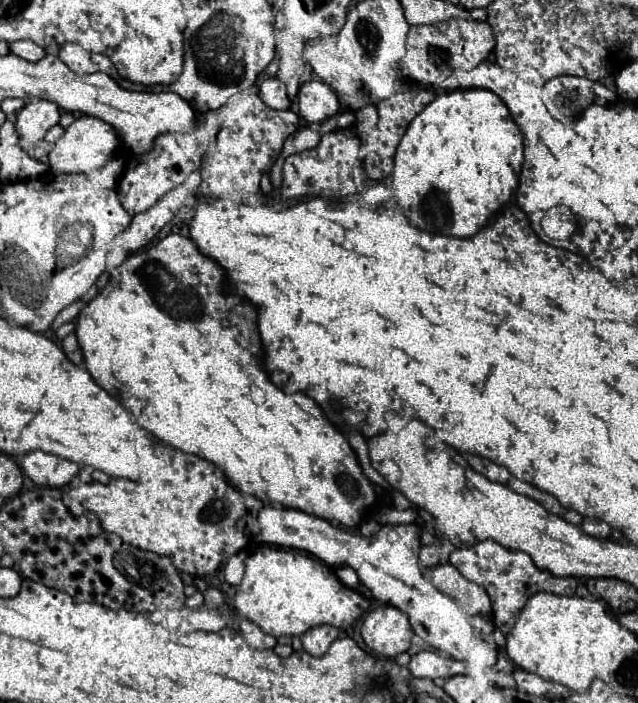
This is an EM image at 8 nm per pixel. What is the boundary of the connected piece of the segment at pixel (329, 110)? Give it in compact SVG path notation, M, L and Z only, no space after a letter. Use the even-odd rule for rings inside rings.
M308 80L300 88L298 108L306 122L322 122L324 118L336 114L340 104L336 92L328 84L322 84L322 80Z

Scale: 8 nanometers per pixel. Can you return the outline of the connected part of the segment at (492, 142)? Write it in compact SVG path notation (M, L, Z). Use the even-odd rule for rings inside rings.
M472 88L472 90L452 90L446 94L438 94L434 102L430 102L408 126L408 130L404 132L398 152L394 156L394 168L391 174L391 187L393 191L394 201L398 206L402 206L406 218L432 234L446 234L446 236L472 236L474 232L478 232L478 228L488 222L502 207L508 203L512 192L518 186L522 165L524 162L524 134L518 128L518 124L512 120L512 114L508 110L508 106L490 90L480 90L480 88Z

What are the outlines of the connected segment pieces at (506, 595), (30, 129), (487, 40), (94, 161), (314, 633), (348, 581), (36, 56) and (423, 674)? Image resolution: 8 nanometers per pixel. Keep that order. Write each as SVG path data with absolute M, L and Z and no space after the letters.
M482 540L470 548L456 548L450 554L450 564L456 566L468 580L486 588L492 598L492 618L498 630L504 634L510 632L516 616L520 614L524 602L536 592L552 592L552 594L574 594L576 578L558 578L546 570L534 566L532 558L526 552L508 550L500 546L496 540Z
M30 100L16 114L16 130L20 138L28 142L38 142L44 138L46 130L56 126L60 120L60 110L50 100Z
M450 18L430 26L412 26L406 42L406 74L420 86L430 88L452 74L454 68L470 70L486 60L496 48L496 38L486 20Z
M80 116L74 124L70 124L64 130L60 140L52 144L52 150L48 154L48 164L62 174L68 174L68 172L88 174L92 170L102 168L108 162L108 158L114 152L114 148L118 146L118 142L120 140L110 124L106 124L94 116Z
M316 626L310 632L304 632L302 636L302 646L308 654L312 656L324 656L330 644L338 638L338 628L334 626Z
M344 566L344 568L340 568L336 574L338 574L338 578L340 578L346 586L350 586L350 588L358 588L360 580L358 580L358 576L356 576L356 572L354 572L352 568Z
M30 40L14 42L14 44L10 46L10 52L12 52L12 54L18 54L18 56L22 56L22 58L28 58L28 60L40 60L40 58L46 54L44 48L40 48L38 44L34 44L34 42L30 42Z
M424 650L424 652L418 652L412 656L408 670L416 678L434 680L434 678L448 678L452 674L466 674L468 666L466 666L466 662L444 658L438 652Z

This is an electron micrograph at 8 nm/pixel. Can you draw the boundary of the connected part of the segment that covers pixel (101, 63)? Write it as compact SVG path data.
M64 44L60 48L58 58L72 68L76 74L92 74L92 72L108 72L110 74L110 60L104 54L92 54L78 44Z

